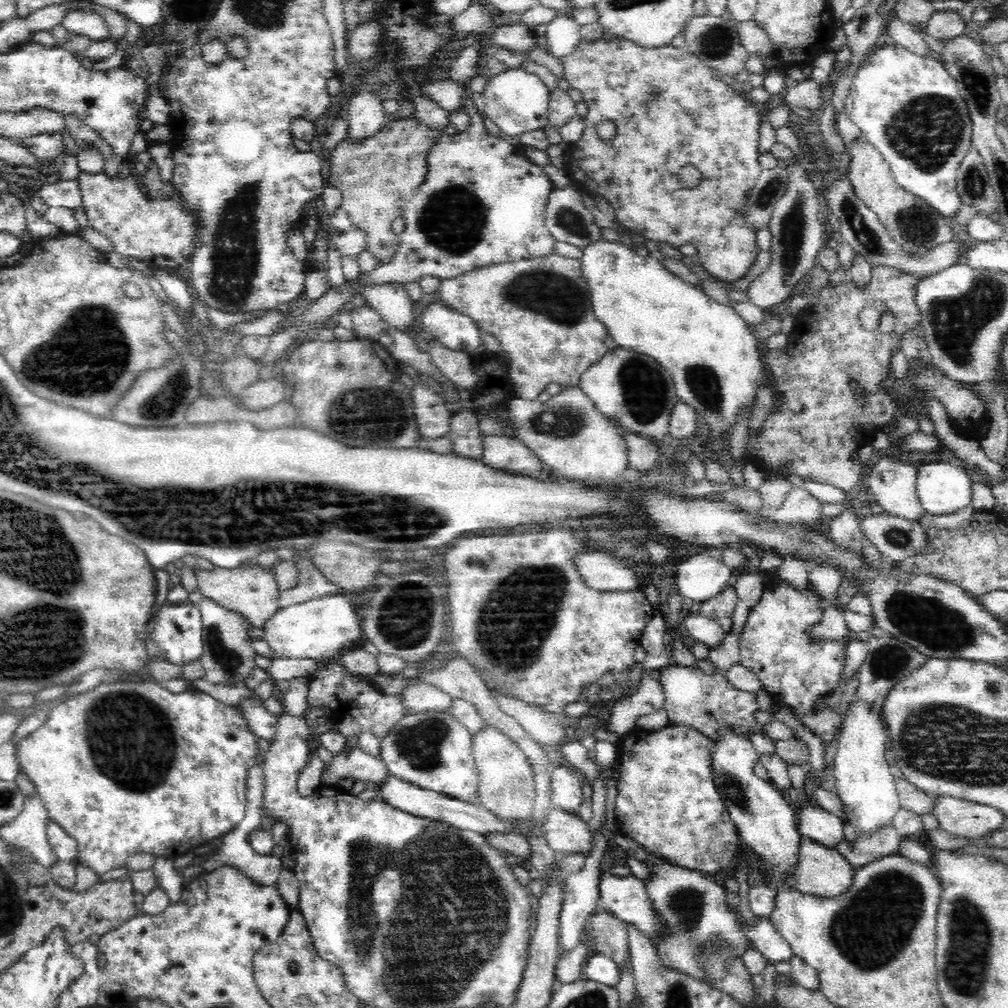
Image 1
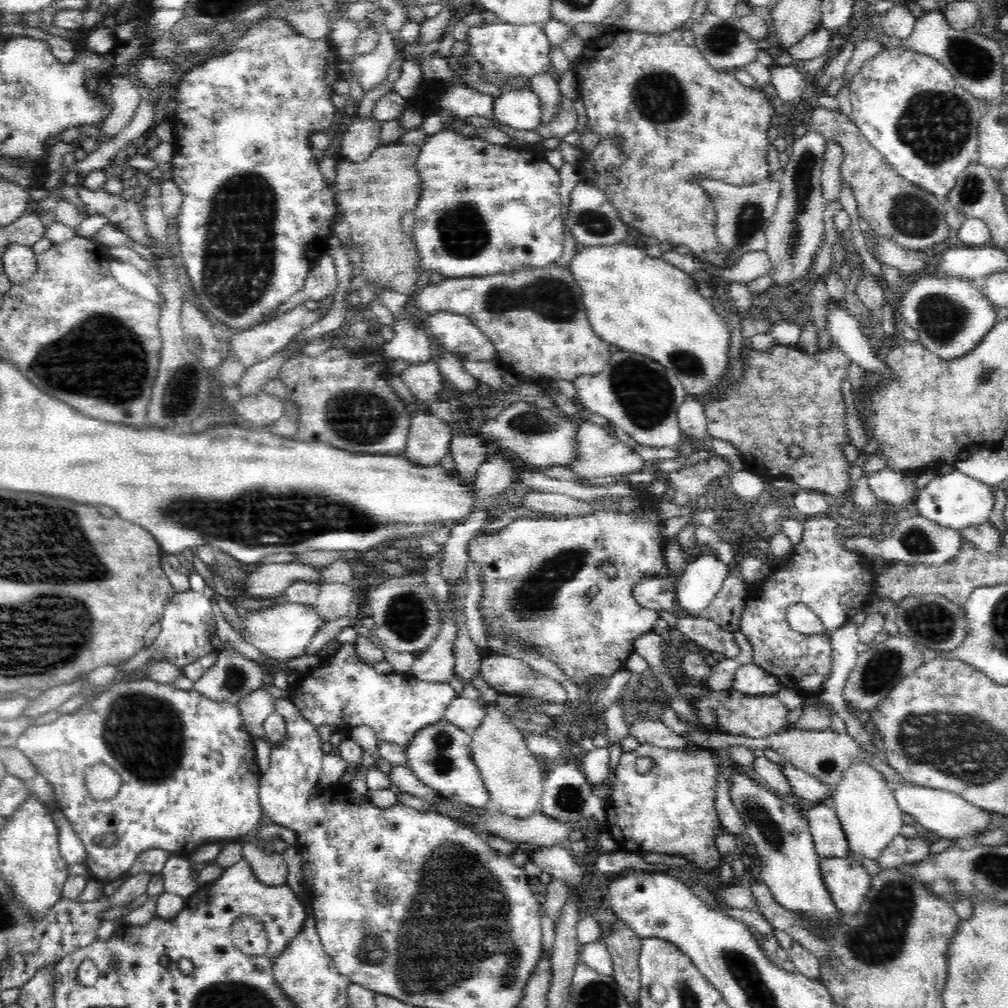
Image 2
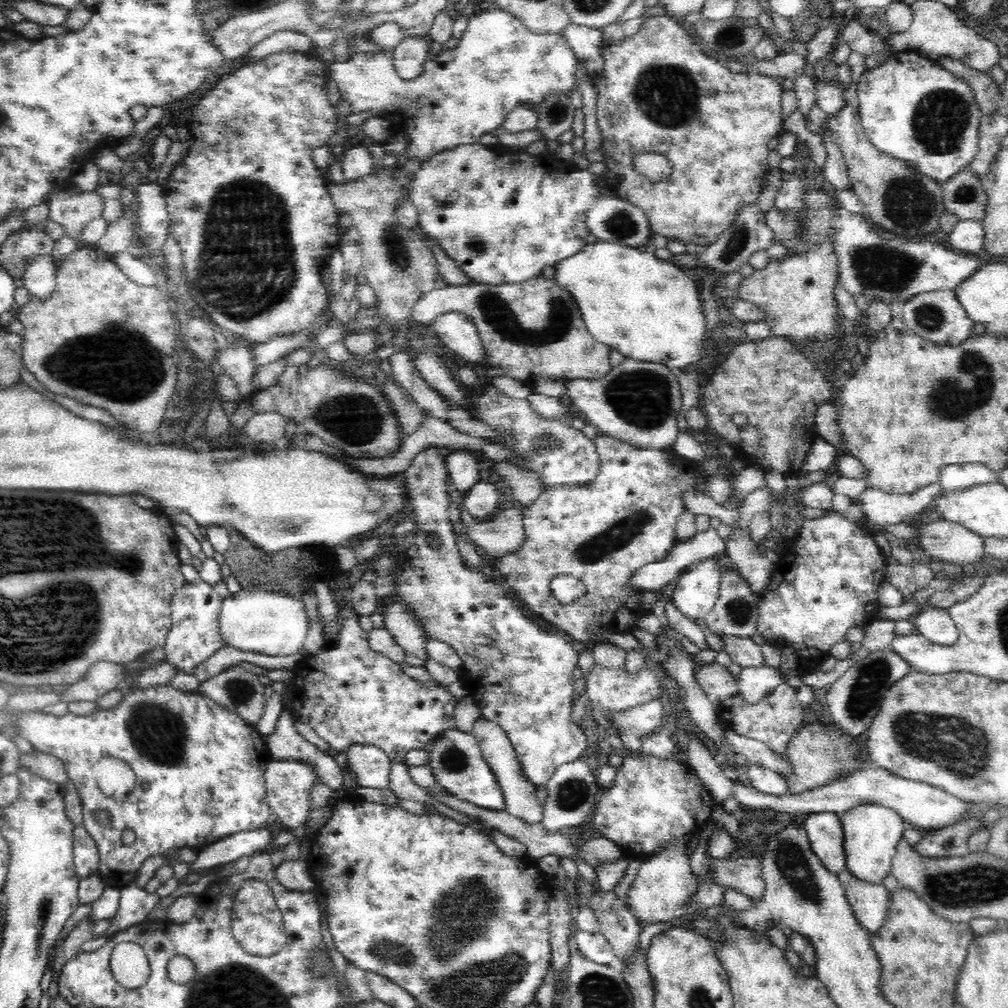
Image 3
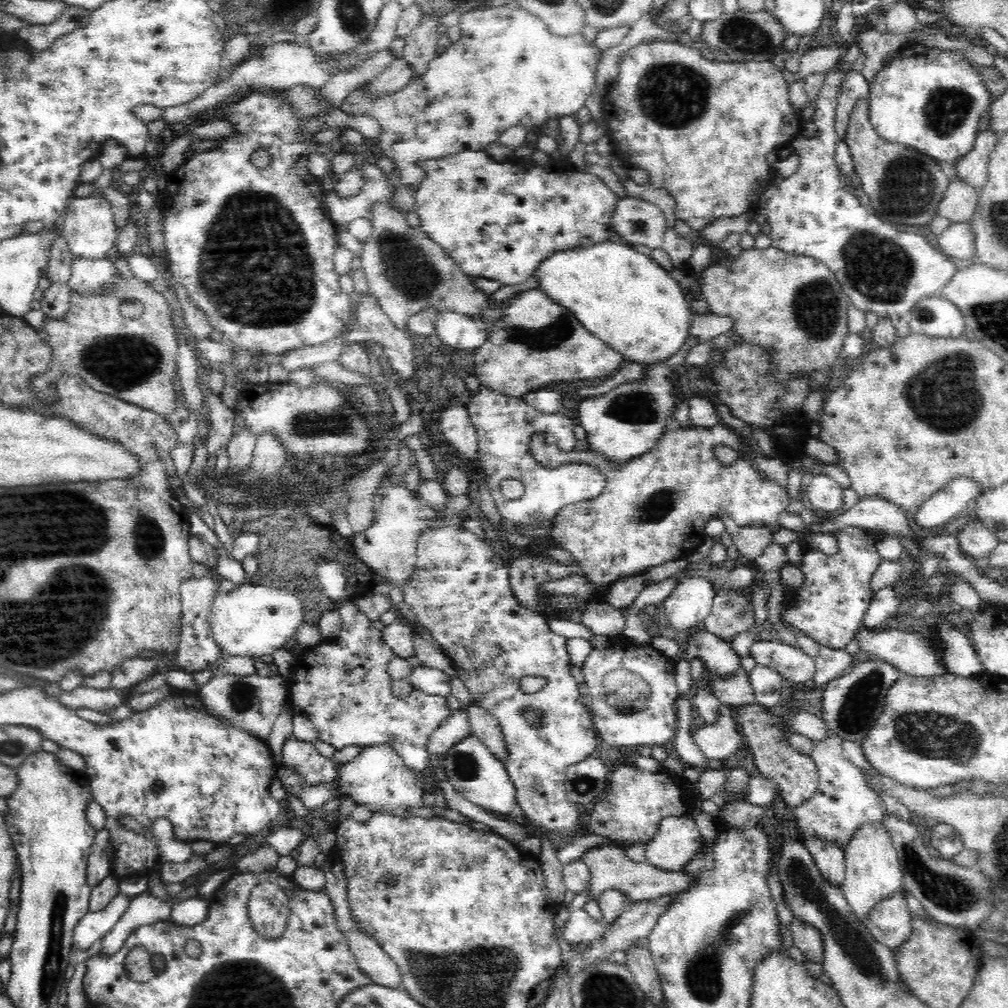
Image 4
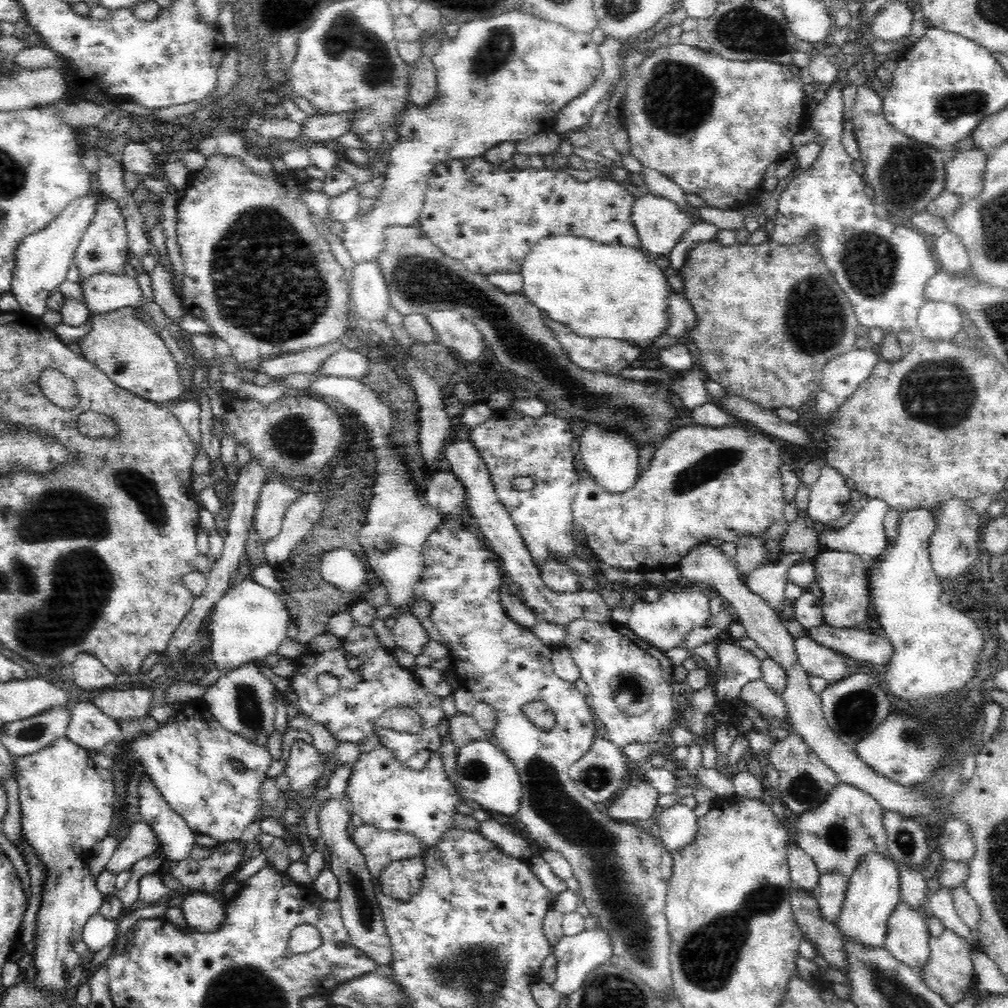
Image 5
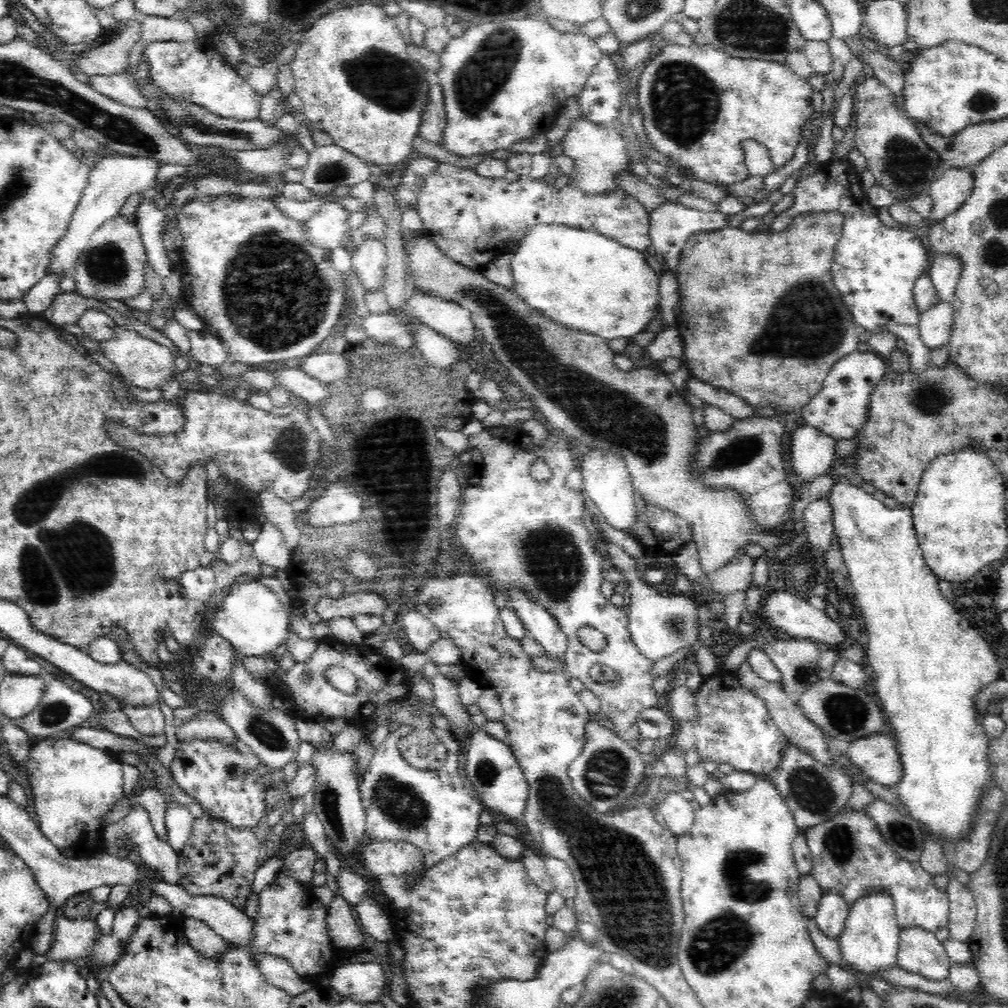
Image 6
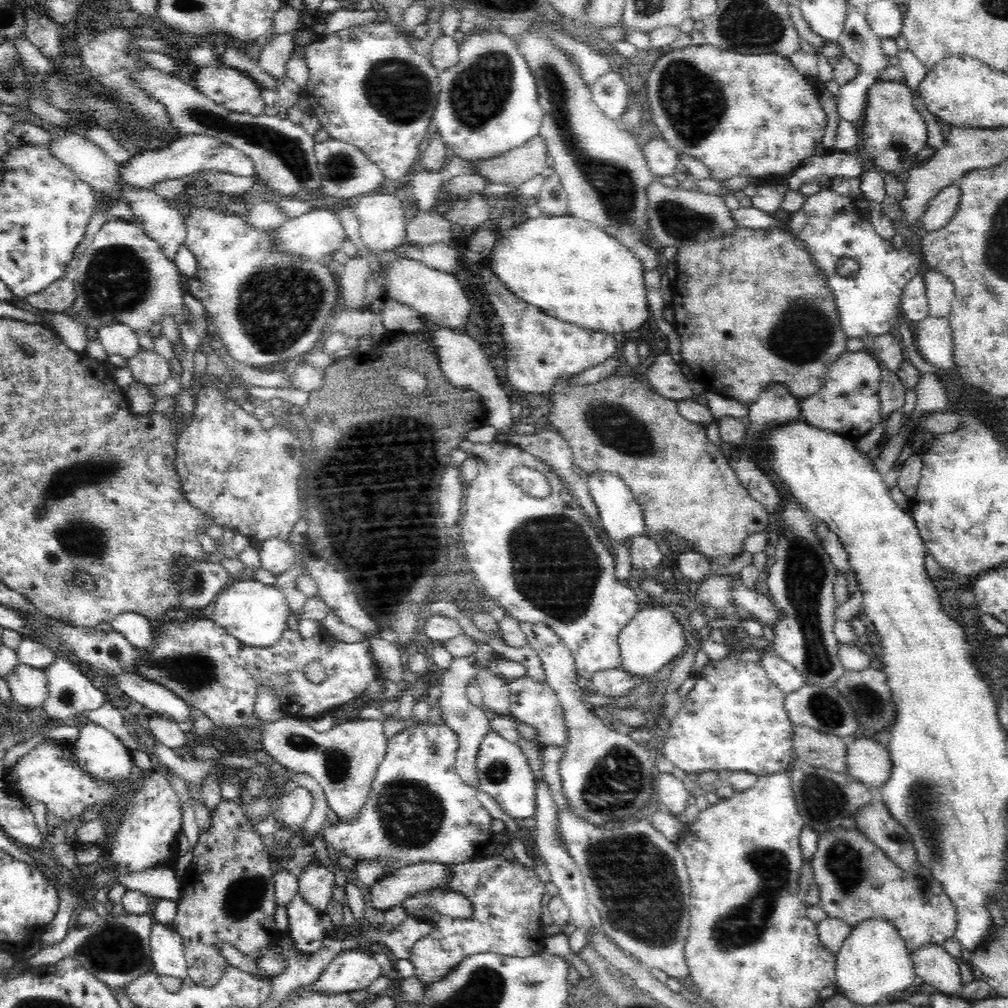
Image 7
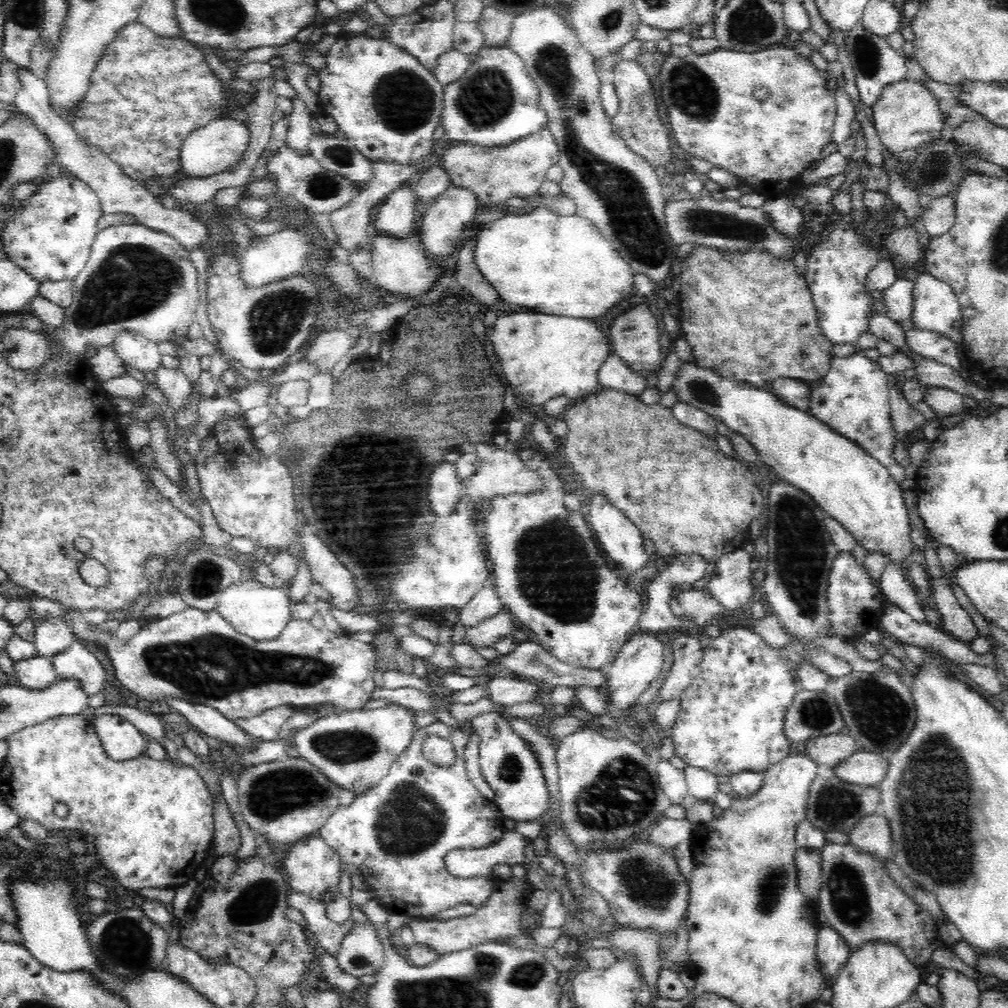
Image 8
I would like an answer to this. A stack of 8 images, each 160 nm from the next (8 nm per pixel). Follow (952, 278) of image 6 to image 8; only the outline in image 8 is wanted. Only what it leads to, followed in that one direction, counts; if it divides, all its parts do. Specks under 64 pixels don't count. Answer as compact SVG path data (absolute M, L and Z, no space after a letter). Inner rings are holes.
M921 273L914 280L913 297L914 327L939 333L961 345L962 307L954 289L930 273Z

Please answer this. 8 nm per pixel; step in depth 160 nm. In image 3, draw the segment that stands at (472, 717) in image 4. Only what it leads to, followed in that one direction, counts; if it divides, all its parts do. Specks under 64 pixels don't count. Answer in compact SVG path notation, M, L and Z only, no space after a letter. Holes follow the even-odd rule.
M483 716L478 718L474 723L471 734L476 738L482 756L490 765L492 773L496 775L498 785L502 787L502 796L506 800L507 812L522 819L530 824L540 824L544 817L543 797L535 792L534 785L527 781L526 775L523 773L520 761L509 737L506 732L499 726L497 722L489 721Z

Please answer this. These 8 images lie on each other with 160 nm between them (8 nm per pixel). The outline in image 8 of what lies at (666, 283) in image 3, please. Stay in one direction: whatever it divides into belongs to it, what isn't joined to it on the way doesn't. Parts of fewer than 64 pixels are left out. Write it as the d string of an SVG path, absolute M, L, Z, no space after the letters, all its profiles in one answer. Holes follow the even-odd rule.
M534 207L529 213L511 213L496 222L490 222L474 235L478 241L474 261L483 277L502 296L503 302L534 308L542 314L594 320L606 314L617 302L628 302L634 294L632 278L635 272L586 218L562 216L547 208Z

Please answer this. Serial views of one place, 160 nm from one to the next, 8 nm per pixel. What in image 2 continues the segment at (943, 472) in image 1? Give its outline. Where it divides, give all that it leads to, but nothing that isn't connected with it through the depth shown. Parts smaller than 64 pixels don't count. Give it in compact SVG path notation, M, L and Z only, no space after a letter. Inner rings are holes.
M954 469L949 474L937 474L921 488L916 502L919 514L924 518L933 520L940 526L960 530L960 528L972 528L988 521L988 516L994 510L994 489Z

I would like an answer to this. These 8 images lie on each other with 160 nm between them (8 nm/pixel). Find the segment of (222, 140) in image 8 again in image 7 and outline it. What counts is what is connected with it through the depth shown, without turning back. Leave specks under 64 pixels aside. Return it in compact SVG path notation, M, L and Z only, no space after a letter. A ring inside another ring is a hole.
M206 134L181 135L180 138L162 147L138 151L132 156L132 160L124 164L120 162L118 169L120 169L121 182L151 191L156 182L197 177L200 172L226 172L244 177L256 175L255 164L246 153L218 140L218 137Z

